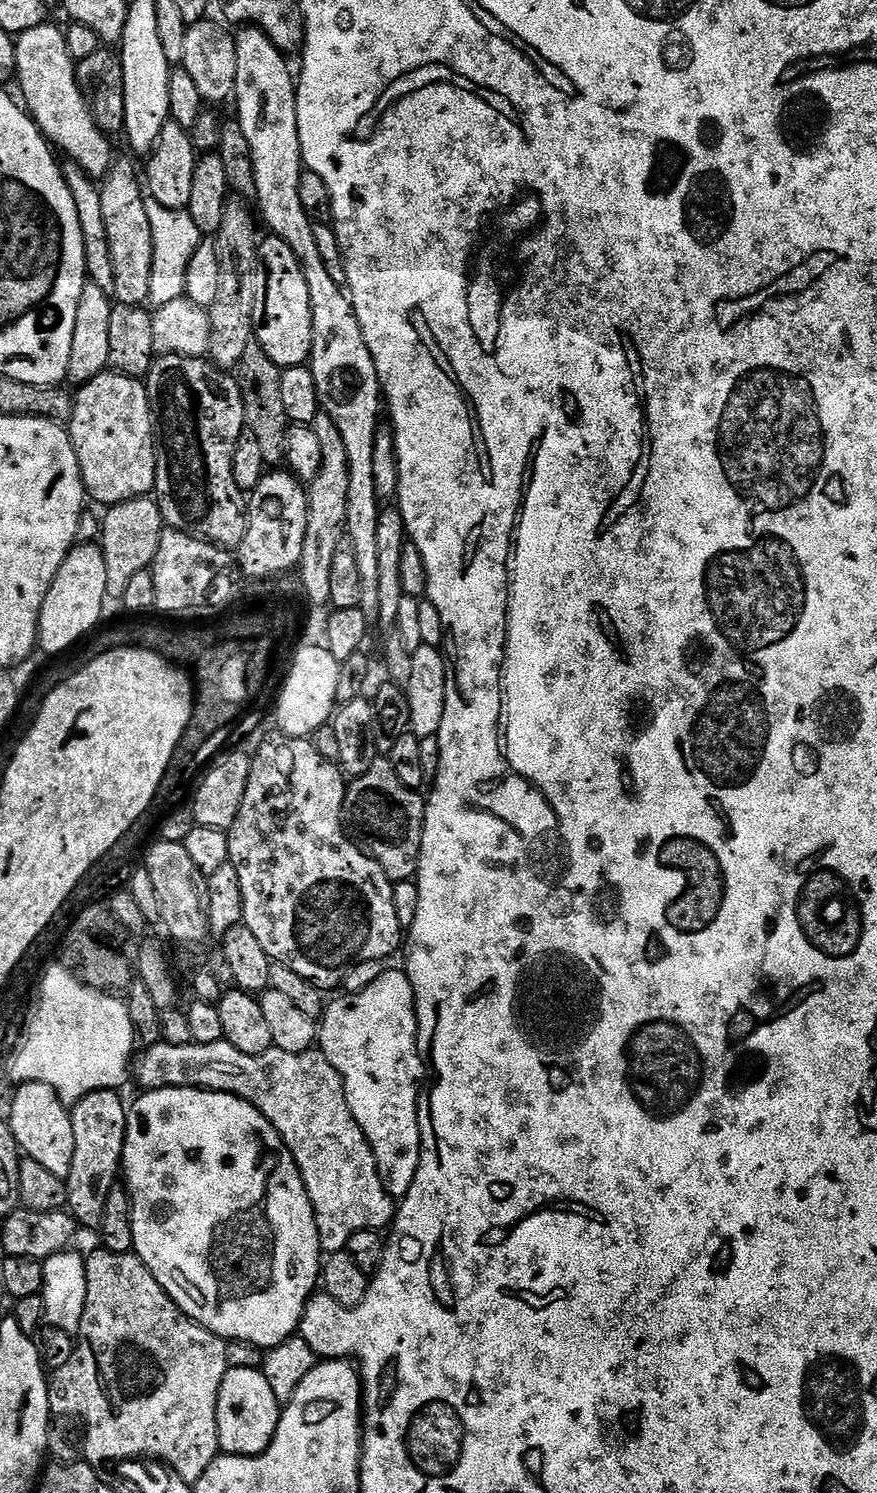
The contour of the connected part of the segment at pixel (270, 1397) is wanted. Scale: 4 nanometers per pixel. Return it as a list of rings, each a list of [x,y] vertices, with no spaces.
[[[229,1367],[228,1373],[222,1378],[222,1390],[218,1390],[218,1442],[221,1453],[229,1456],[260,1456],[268,1449],[278,1430],[281,1411],[282,1402],[274,1398],[274,1390],[270,1390],[270,1382],[266,1382],[259,1367]]]

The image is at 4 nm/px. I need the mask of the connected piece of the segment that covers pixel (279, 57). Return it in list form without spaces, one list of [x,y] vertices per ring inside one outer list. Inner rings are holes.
[[[244,26],[235,33],[238,50],[238,82],[236,83],[235,119],[240,121],[242,131],[249,143],[249,154],[252,156],[254,182],[256,183],[255,203],[260,203],[259,217],[267,231],[273,236],[282,238],[290,250],[300,260],[302,274],[306,274],[306,287],[310,289],[310,310],[312,311],[312,355],[310,367],[314,374],[314,386],[318,390],[320,411],[338,426],[338,434],[342,434],[342,443],[346,446],[346,458],[350,461],[350,495],[346,501],[346,539],[354,546],[354,559],[358,562],[358,578],[362,581],[362,598],[359,608],[368,617],[376,616],[378,610],[378,518],[382,511],[382,501],[374,490],[374,438],[378,421],[382,416],[382,393],[378,370],[374,370],[374,358],[370,358],[370,350],[366,346],[366,338],[362,338],[362,326],[358,326],[358,318],[352,309],[352,301],[345,289],[334,278],[330,278],[330,270],[326,270],[326,262],[322,262],[322,253],[318,251],[318,241],[314,239],[312,225],[314,221],[302,210],[301,195],[298,184],[306,171],[302,158],[302,146],[298,138],[298,106],[296,105],[297,77],[288,69],[289,57],[280,51],[280,47],[260,28]]]

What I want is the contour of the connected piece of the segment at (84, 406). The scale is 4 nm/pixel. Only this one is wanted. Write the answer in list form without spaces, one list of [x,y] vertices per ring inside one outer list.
[[[111,370],[98,378],[79,385],[72,401],[72,418],[66,424],[68,436],[78,458],[85,493],[103,506],[121,504],[139,496],[147,496],[156,486],[156,450],[158,441],[154,435],[152,407],[143,379],[123,376]]]

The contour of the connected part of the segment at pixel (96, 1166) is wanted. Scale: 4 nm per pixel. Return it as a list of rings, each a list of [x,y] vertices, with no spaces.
[[[103,1088],[86,1094],[70,1108],[74,1126],[74,1160],[66,1181],[67,1211],[72,1213],[81,1229],[99,1229],[106,1210],[106,1198],[110,1198],[110,1190],[117,1187],[122,1172],[128,1108],[120,1095],[119,1091]]]

